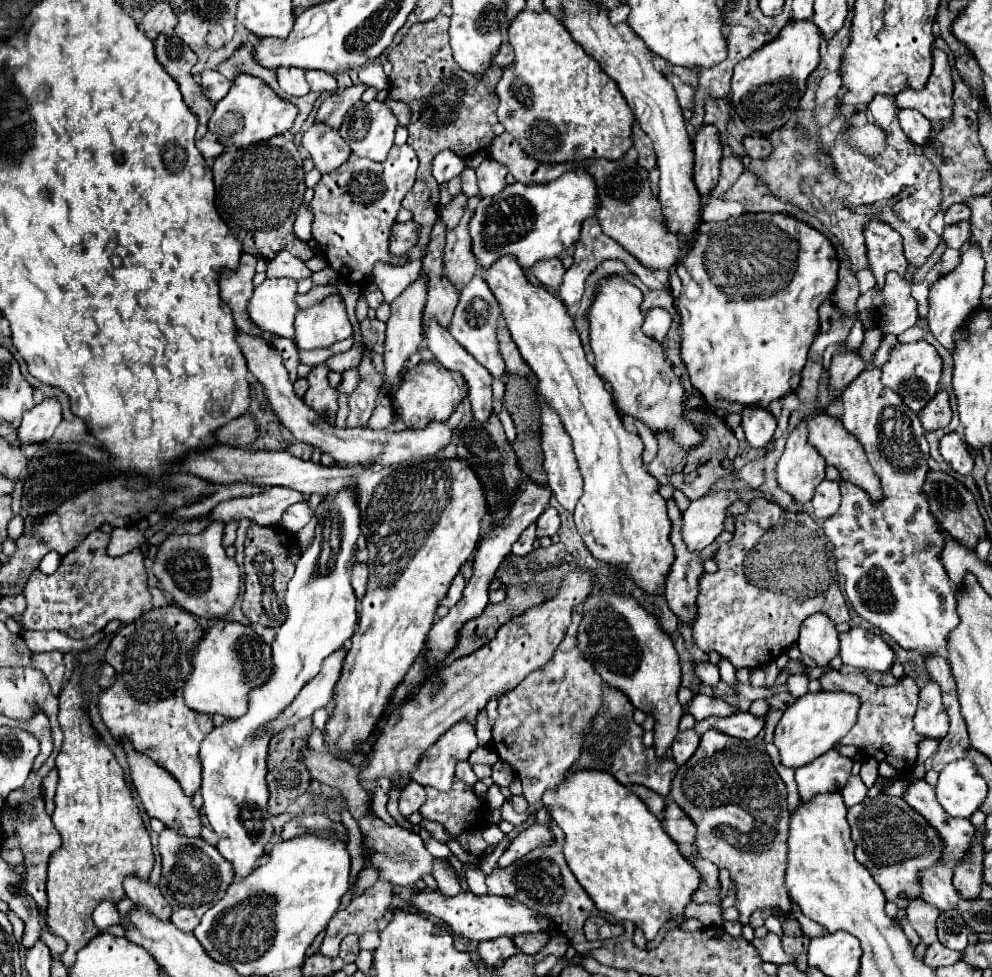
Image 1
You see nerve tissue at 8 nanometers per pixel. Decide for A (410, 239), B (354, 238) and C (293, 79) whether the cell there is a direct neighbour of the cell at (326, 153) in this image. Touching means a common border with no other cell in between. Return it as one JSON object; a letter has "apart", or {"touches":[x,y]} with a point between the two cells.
{"A":"apart","B":{"touches":[338,166]},"C":"apart"}

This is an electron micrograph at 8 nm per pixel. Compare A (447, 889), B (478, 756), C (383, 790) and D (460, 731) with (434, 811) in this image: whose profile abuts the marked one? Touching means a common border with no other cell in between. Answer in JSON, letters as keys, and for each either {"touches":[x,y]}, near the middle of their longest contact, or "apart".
{"A":"apart","B":"apart","C":"apart","D":{"touches":[442,790]}}

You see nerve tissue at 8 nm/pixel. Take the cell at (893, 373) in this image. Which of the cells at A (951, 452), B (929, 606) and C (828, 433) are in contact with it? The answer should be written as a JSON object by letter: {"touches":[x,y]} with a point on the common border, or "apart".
{"A":"apart","B":{"touches":[896,393]},"C":"apart"}

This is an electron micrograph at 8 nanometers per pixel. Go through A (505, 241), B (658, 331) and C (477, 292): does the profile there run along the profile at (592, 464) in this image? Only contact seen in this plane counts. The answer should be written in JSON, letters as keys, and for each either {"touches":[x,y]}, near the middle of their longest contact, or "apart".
{"A":{"touches":[504,257]},"B":"apart","C":{"touches":[491,292]}}

